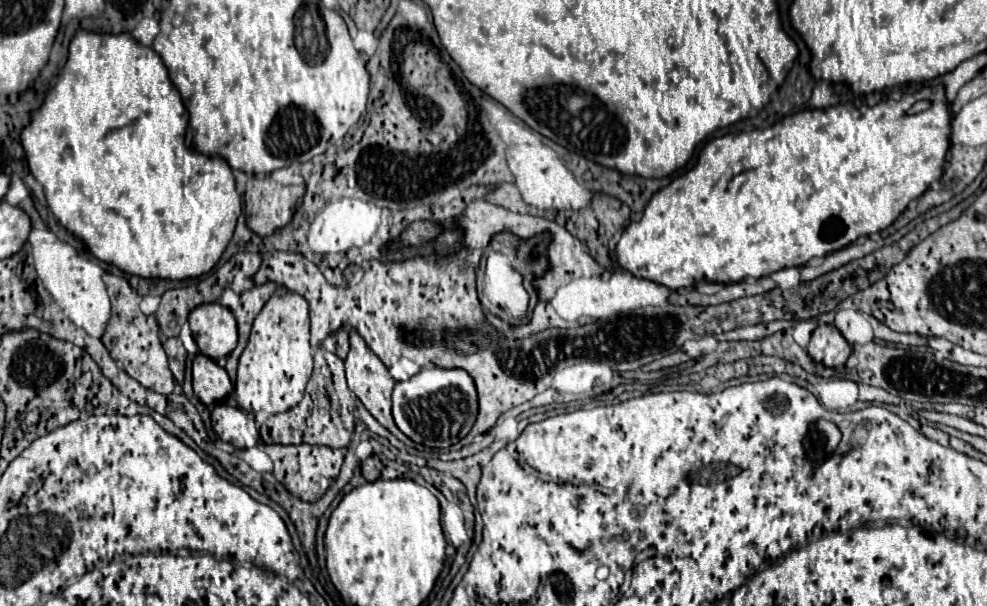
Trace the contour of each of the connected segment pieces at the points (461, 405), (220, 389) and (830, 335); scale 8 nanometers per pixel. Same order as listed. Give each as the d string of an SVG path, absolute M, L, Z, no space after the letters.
M422 368L412 380L396 382L392 392L392 414L396 426L416 444L426 448L450 448L460 442L472 428L478 412L476 388L472 378L460 370Z
M198 354L192 362L192 376L194 376L194 394L206 406L222 402L232 392L228 372L202 354Z
M822 324L812 332L812 340L806 350L814 362L828 368L842 368L852 354L852 346L844 340L840 330L828 324Z

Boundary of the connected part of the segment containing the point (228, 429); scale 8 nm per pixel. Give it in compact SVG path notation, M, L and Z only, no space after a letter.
M218 404L212 410L212 428L228 444L236 448L252 448L260 442L260 432L254 418L242 408Z

